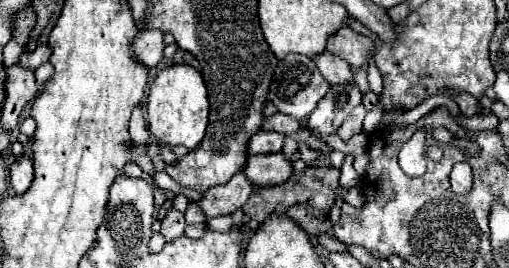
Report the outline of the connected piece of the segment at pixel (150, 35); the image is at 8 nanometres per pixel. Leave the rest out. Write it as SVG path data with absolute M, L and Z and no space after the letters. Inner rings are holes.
M141 31L135 41L131 41L133 59L139 59L145 67L155 67L163 57L163 33L161 31Z

